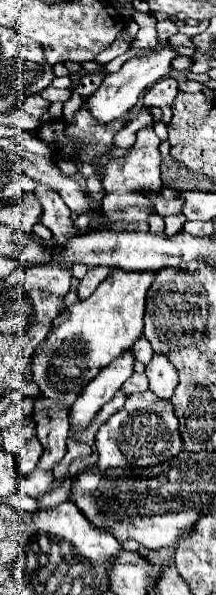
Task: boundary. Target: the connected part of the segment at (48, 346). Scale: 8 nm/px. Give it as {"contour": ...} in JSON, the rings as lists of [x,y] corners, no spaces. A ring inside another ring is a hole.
{"contour":[[[113,268],[111,274],[93,292],[93,296],[89,296],[89,300],[75,302],[73,306],[67,308],[67,314],[55,320],[49,336],[45,338],[41,348],[37,348],[37,352],[33,354],[33,362],[31,362],[33,380],[39,384],[43,396],[61,400],[61,404],[71,408],[71,404],[81,392],[81,386],[85,386],[103,366],[111,364],[117,356],[131,350],[131,346],[143,336],[145,300],[147,300],[149,286],[153,284],[153,276],[155,272],[129,272],[129,270]]]}

